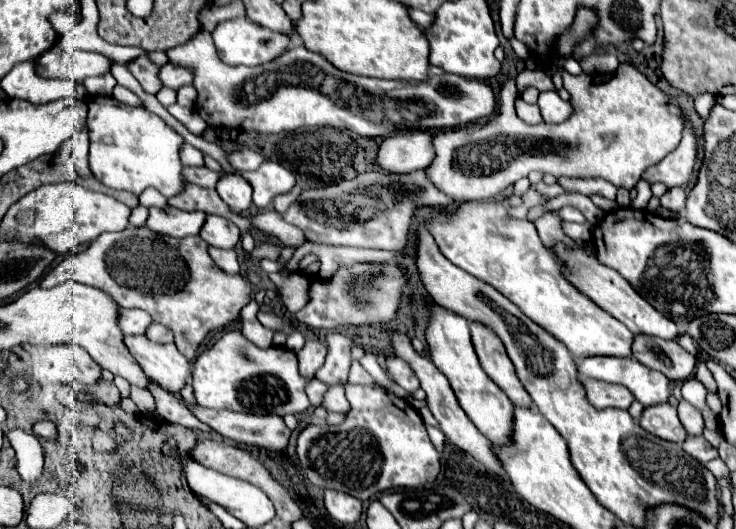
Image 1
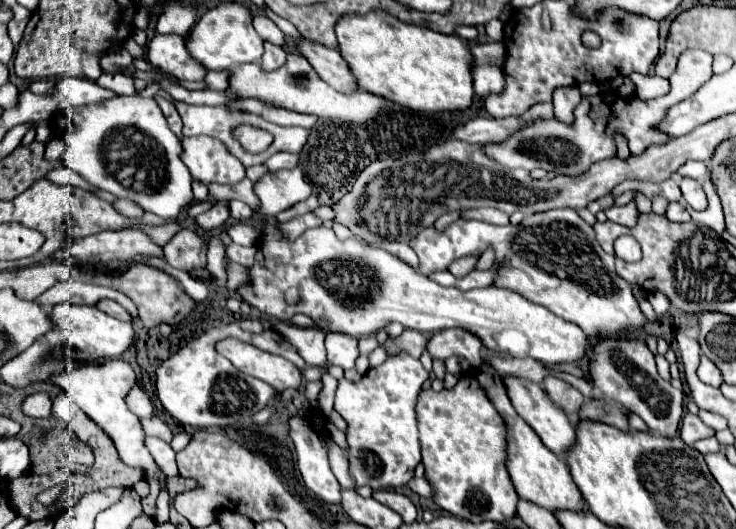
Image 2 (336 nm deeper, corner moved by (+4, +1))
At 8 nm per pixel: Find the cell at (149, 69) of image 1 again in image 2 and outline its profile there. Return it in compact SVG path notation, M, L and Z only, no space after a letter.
M160 35L156 39L152 37L148 41L146 57L160 71L184 81L202 81L206 75L204 67L200 67L200 63L188 55L184 39L178 35Z

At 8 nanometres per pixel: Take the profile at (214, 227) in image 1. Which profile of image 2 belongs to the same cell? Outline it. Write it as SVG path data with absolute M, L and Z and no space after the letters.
M216 203L216 205L212 205L206 213L198 215L198 217L196 217L196 223L198 223L204 231L214 231L214 229L220 229L228 217L230 217L228 203Z

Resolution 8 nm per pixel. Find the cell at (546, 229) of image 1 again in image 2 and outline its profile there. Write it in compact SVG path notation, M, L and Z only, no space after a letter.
M568 207L524 217L520 225L498 227L482 221L456 221L444 233L436 233L430 227L410 243L420 257L418 271L422 275L446 271L454 259L484 253L488 245L494 247L496 261L504 265L494 281L496 287L520 291L532 303L544 305L552 313L582 327L590 339L618 337L622 331L646 325L630 283L624 283L614 271L614 257L596 243L592 227Z

